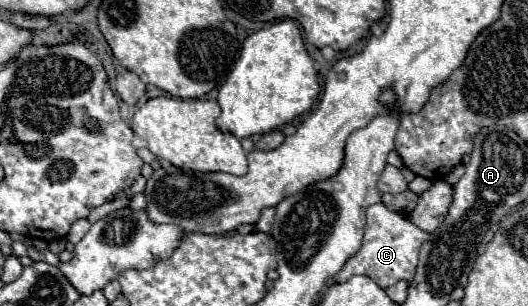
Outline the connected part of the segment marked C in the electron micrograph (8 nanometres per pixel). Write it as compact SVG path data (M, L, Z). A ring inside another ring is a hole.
M382 202L370 206L366 210L366 234L362 248L356 256L352 256L344 268L334 276L334 282L346 282L354 274L364 274L372 278L380 288L390 288L400 280L406 280L408 284L414 280L416 264L418 264L418 248L430 238L428 232L414 226L404 214L388 210Z

